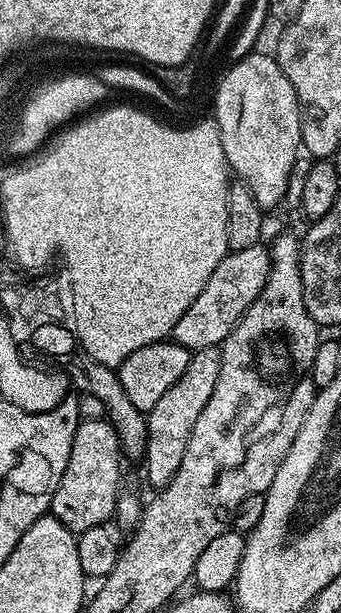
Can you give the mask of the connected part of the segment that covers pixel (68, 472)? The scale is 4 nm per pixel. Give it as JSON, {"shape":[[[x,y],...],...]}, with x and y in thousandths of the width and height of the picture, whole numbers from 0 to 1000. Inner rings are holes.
{"shape":[[[232,684],[223,708],[211,715],[199,760],[188,760],[176,793],[164,793],[164,806],[147,821],[152,840],[188,852],[188,858],[199,858],[199,865],[220,871],[314,853],[334,840],[352,798],[361,794],[358,750],[364,739],[320,684]]]}

